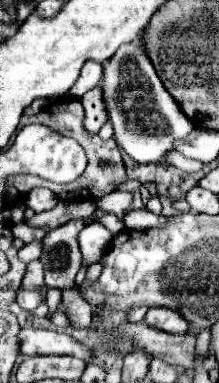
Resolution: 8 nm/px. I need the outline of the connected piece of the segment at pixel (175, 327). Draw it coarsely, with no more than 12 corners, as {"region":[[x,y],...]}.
{"region":[[149,309],[143,321],[167,333],[185,333],[189,323],[169,309]]}

